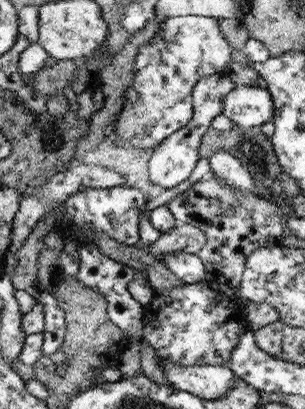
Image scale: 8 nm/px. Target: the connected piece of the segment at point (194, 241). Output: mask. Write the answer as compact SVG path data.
M178 223L168 232L162 232L158 240L152 243L148 249L149 254L160 260L162 254L169 254L169 252L197 254L206 242L207 235L198 227Z

